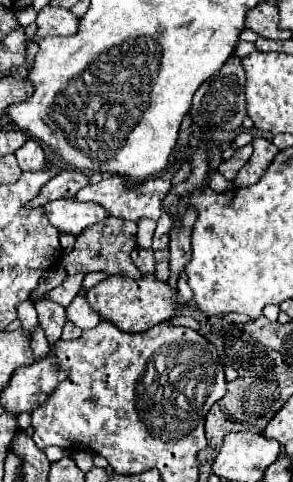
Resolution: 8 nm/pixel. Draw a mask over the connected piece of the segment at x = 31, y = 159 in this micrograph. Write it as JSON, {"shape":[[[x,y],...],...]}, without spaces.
{"shape":[[[28,139],[22,149],[16,151],[16,159],[22,171],[40,171],[46,167],[46,155],[34,139]]]}

